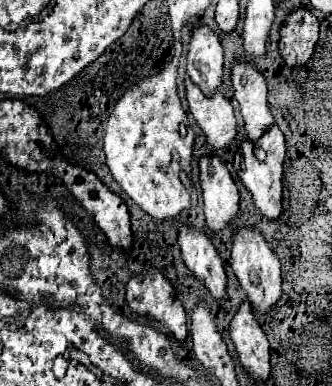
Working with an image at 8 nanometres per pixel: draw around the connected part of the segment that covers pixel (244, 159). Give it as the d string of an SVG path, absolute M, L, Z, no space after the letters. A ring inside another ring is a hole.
M272 126L268 134L264 134L256 144L244 142L240 150L234 156L234 168L238 172L238 178L244 182L244 186L250 190L254 198L256 210L270 222L278 220L282 214L282 192L284 192L284 156L286 156L286 142L284 134L278 126Z

